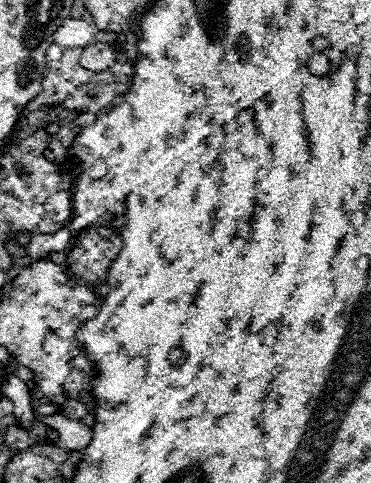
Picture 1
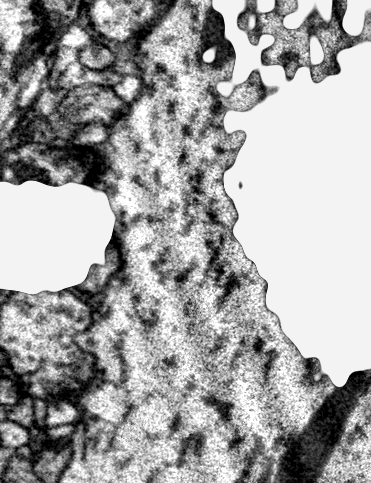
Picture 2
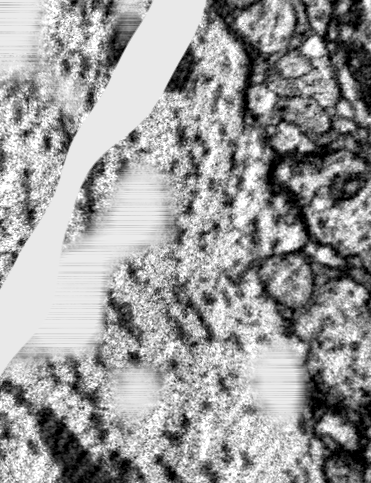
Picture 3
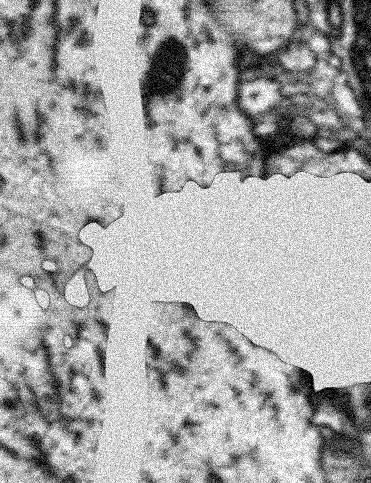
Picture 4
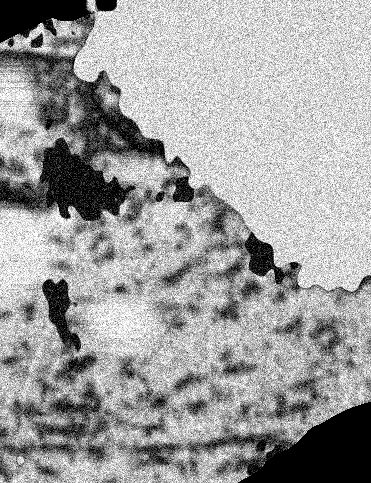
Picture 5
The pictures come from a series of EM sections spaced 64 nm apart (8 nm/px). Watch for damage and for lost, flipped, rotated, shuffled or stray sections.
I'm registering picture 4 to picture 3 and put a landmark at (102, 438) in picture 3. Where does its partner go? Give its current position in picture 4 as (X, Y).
(66, 428)

